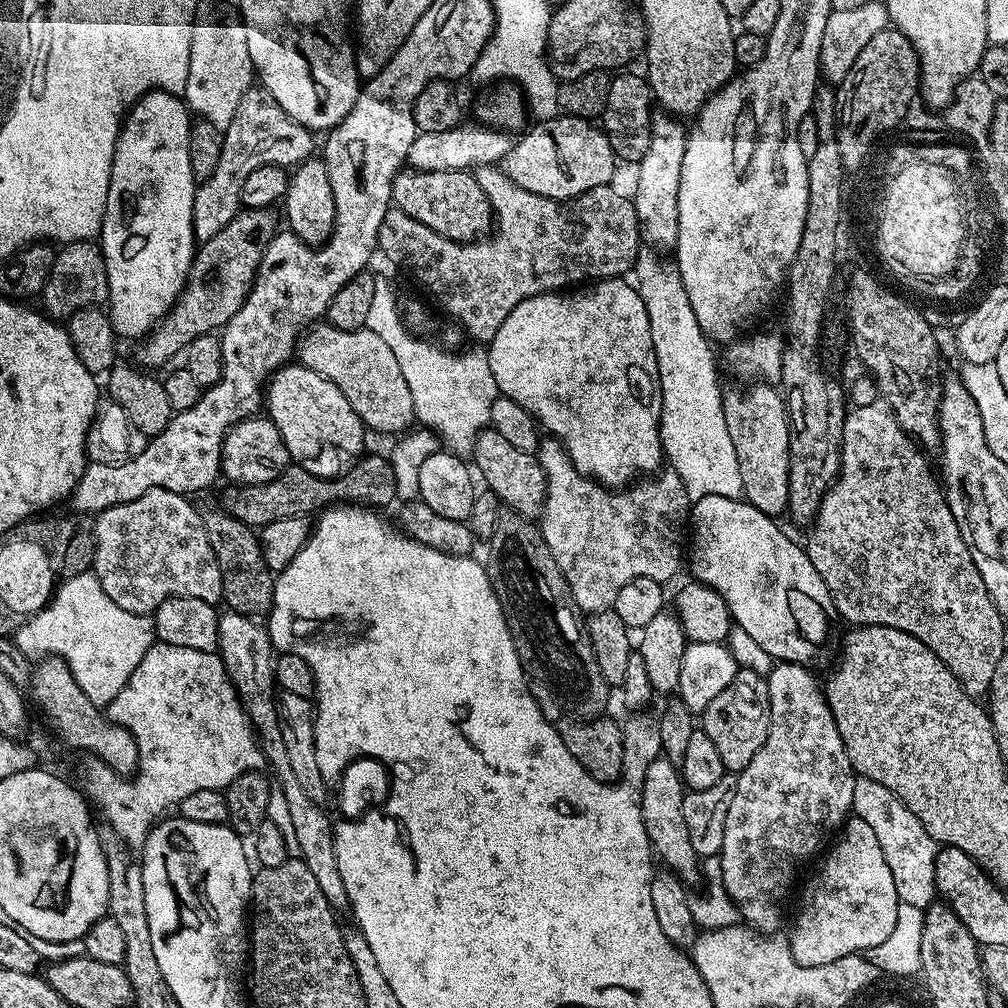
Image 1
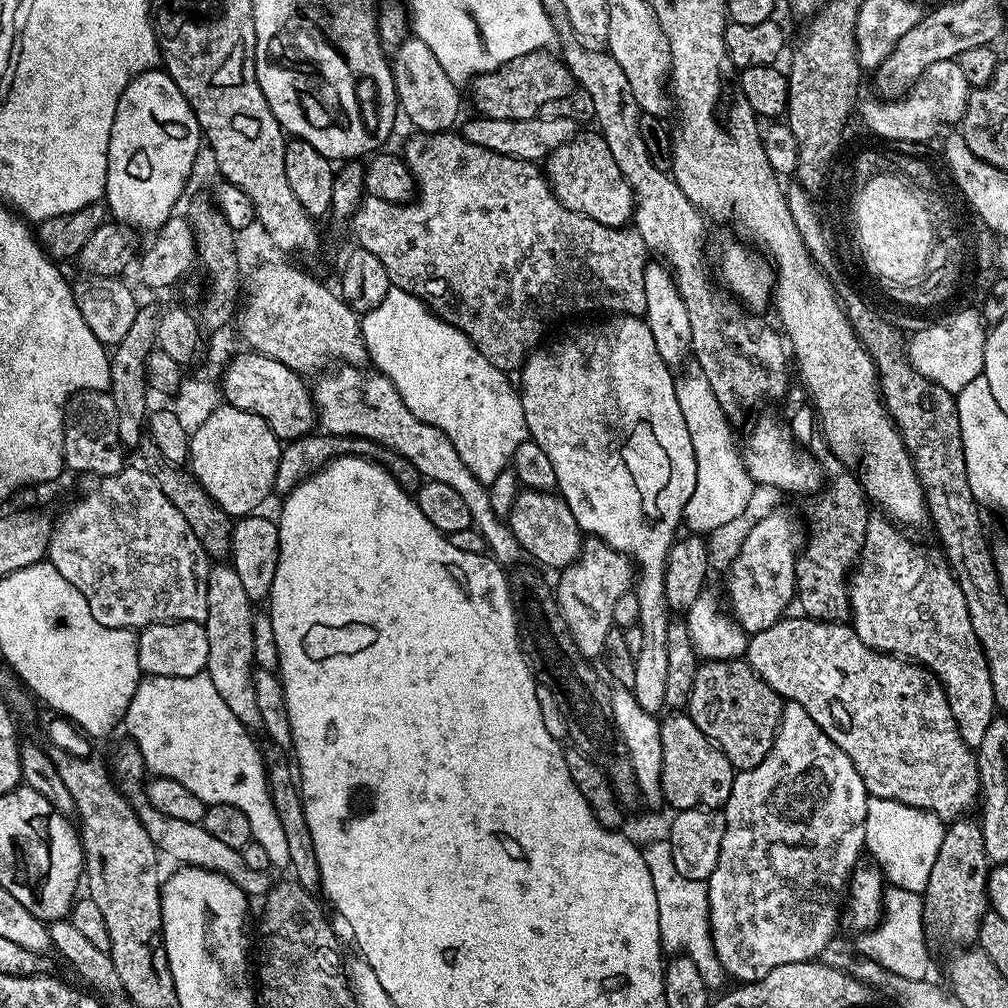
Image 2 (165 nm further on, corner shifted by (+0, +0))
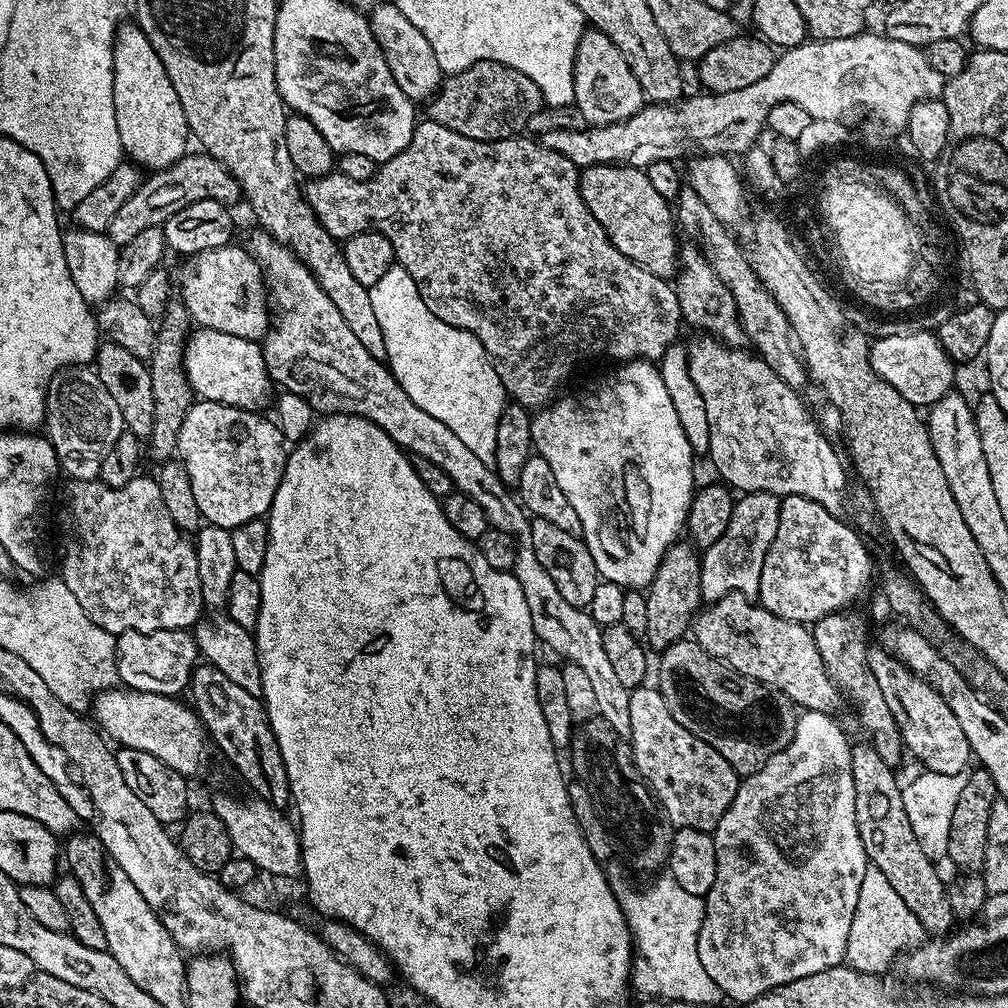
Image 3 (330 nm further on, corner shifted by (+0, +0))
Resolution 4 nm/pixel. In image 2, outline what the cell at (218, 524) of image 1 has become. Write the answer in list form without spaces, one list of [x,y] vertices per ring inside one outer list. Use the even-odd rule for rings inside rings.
[[[141,437],[138,455],[141,456],[141,469],[158,482],[162,494],[169,498],[174,508],[189,523],[190,530],[194,532],[198,542],[202,543],[202,548],[207,551],[208,556],[214,560],[225,559],[231,553],[232,518],[226,515],[225,511],[210,498],[205,488],[198,483],[189,469],[181,465],[172,464],[168,458],[163,457],[162,450],[154,444],[151,437]]]

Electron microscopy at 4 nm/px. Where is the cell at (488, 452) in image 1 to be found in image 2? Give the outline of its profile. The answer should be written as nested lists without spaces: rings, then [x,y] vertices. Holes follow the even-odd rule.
[[[521,490],[514,498],[506,523],[514,538],[518,538],[521,553],[525,557],[533,556],[537,565],[545,564],[548,568],[563,570],[572,565],[580,552],[582,533],[578,522],[574,514],[570,514],[570,506],[566,506],[564,497],[555,491]]]

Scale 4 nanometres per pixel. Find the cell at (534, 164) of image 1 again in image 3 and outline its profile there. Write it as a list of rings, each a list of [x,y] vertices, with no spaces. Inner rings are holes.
[[[595,164],[583,169],[580,173],[580,193],[582,200],[598,218],[602,230],[606,230],[608,240],[614,242],[614,246],[626,258],[633,260],[639,268],[650,270],[650,274],[672,278],[678,272],[678,243],[676,244],[676,232],[678,224],[674,219],[674,208],[669,201],[662,198],[662,194],[654,191],[654,186],[650,183],[647,171],[639,168],[629,168],[623,164]]]

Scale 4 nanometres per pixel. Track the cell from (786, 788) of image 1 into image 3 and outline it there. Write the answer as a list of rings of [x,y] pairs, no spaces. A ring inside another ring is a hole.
[[[801,711],[796,717],[794,738],[790,738],[788,745],[778,750],[778,754],[774,754],[774,758],[767,760],[757,772],[741,779],[734,794],[734,802],[730,802],[726,814],[722,814],[712,833],[718,858],[718,874],[714,874],[714,886],[710,886],[707,896],[703,897],[705,916],[702,918],[702,930],[698,934],[698,955],[702,958],[706,974],[718,982],[729,1001],[747,1002],[778,986],[786,986],[786,982],[794,982],[810,974],[822,974],[822,970],[839,968],[845,963],[846,938],[850,938],[850,922],[854,922],[854,910],[858,906],[858,890],[862,890],[862,878],[866,878],[870,861],[862,846],[862,838],[858,838],[858,822],[854,818],[852,744],[847,734],[840,729],[836,718],[826,712]]]

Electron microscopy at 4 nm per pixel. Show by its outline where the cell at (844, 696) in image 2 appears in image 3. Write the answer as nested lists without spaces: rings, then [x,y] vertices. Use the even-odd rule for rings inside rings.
[[[733,594],[701,607],[690,632],[702,650],[738,674],[776,688],[801,709],[832,714],[842,704],[836,683],[824,668],[818,646],[814,646],[811,631],[803,624],[770,614],[770,610],[750,602],[747,596]]]

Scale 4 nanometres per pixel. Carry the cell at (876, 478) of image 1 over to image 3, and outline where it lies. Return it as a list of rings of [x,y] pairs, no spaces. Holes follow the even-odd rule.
[[[869,647],[868,661],[870,670],[874,670],[874,679],[882,690],[882,698],[886,698],[886,706],[890,706],[890,714],[894,714],[898,722],[905,749],[911,755],[913,752],[924,763],[923,767],[927,771],[938,774],[958,774],[965,771],[973,754],[962,726],[958,726],[958,718],[954,718],[954,710],[950,710],[950,706],[946,706],[946,702],[934,689],[918,679],[884,647]]]

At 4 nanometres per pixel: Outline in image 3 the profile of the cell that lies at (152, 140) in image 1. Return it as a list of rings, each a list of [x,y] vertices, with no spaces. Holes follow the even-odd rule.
[[[135,22],[121,23],[116,29],[114,50],[114,118],[124,155],[144,170],[168,168],[189,151],[190,133],[182,102],[174,91],[174,82],[162,66],[162,58],[154,54],[150,38],[146,38]]]

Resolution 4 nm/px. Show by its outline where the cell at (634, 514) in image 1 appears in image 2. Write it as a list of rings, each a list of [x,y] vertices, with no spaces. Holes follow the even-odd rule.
[[[588,538],[581,543],[580,552],[576,555],[576,559],[572,561],[572,565],[563,569],[559,576],[560,581],[554,584],[555,602],[560,607],[560,613],[566,622],[568,632],[574,638],[574,642],[584,659],[589,662],[595,661],[595,656],[598,656],[598,658],[604,656],[604,643],[610,634],[610,630],[614,627],[612,619],[614,618],[615,603],[618,602],[618,598],[622,598],[622,594],[626,594],[633,587],[633,561],[624,553],[615,552],[605,540]]]

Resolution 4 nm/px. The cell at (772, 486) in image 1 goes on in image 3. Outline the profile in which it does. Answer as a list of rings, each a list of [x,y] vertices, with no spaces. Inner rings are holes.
[[[681,247],[678,252],[678,275],[674,280],[676,297],[680,303],[680,315],[683,323],[692,328],[702,328],[707,335],[717,338],[724,345],[731,348],[743,349],[746,344],[744,327],[738,318],[738,306],[734,302],[734,294],[714,274],[710,262],[704,257],[699,247]]]

